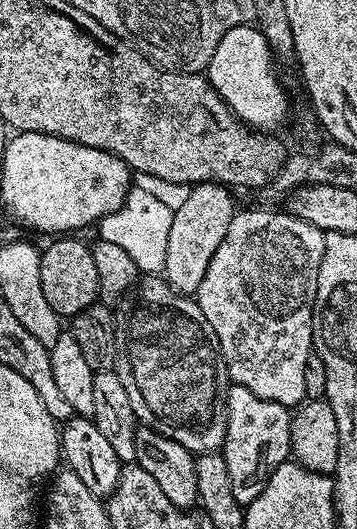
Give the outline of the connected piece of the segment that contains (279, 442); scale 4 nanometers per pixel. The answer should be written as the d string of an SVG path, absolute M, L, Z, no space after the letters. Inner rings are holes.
M232 384L225 393L225 420L227 430L223 440L222 454L225 467L229 467L229 483L233 483L233 495L244 507L251 505L261 491L265 491L267 480L281 463L291 457L291 419L293 413L288 406L273 403L253 395L245 387Z

